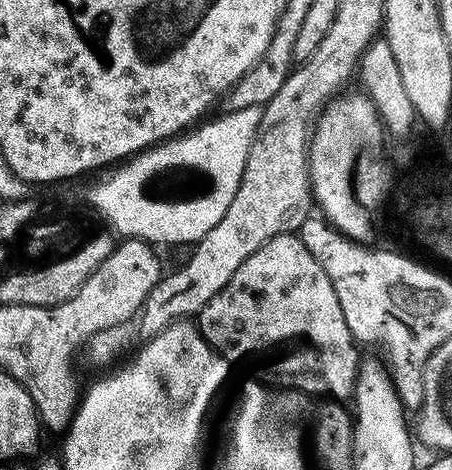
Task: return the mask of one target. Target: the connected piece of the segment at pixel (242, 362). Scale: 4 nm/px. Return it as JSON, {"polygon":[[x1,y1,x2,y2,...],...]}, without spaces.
{"polygon":[[298,234,278,235,265,241,265,245,261,245,261,249,257,249,257,253,249,253,249,257,245,257,245,261,241,261,241,269,237,269,237,273,233,273,233,277,229,277,229,285,225,285,225,289,221,289,221,293,217,293,217,297,213,297,213,301,209,301,209,305,205,305,205,309,199,311,197,326,203,334,203,340,222,359,227,360,232,368,248,369,251,359,255,359,255,367,250,370,250,374,268,388,286,389,288,392,298,393,303,397,315,397,315,387,323,387,323,383,327,383,327,375,331,375,331,390,326,396,328,400,347,401,355,394,355,380,359,375,361,364,361,356,359,357,358,351,360,348,357,346,355,334,349,329,349,321,345,321,345,313,341,313,341,301,337,301,333,281,329,281,329,277,325,277,325,269,321,269,321,265,317,265,313,253,309,253,309,249,305,249]]}

